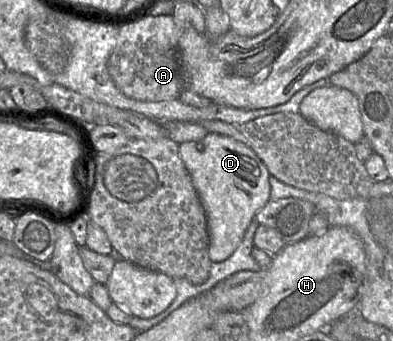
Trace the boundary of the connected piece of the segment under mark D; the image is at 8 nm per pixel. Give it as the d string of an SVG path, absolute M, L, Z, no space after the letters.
M215 133L200 141L179 144L179 153L203 206L212 263L229 258L241 243L251 221L270 200L270 173L257 154L244 143Z

